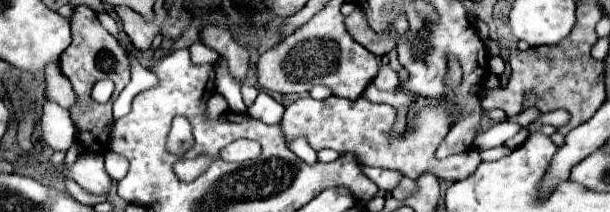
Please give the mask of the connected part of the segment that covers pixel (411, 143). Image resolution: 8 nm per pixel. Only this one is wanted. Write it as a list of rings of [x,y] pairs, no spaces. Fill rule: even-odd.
[[[331,95],[323,101],[317,101],[313,97],[297,99],[295,103],[291,103],[285,109],[281,127],[283,127],[287,141],[291,141],[299,135],[305,135],[309,139],[309,145],[315,151],[319,151],[319,149],[335,149],[337,153],[351,151],[357,155],[357,159],[363,165],[397,169],[411,179],[417,179],[423,173],[431,173],[431,175],[437,175],[437,179],[441,179],[441,181],[455,183],[455,181],[469,177],[469,173],[473,173],[475,167],[479,167],[479,163],[481,163],[477,149],[461,153],[461,155],[451,155],[447,159],[435,157],[439,143],[443,141],[443,137],[447,135],[447,131],[453,123],[451,113],[447,109],[443,109],[441,105],[425,107],[417,115],[415,127],[411,131],[407,129],[397,139],[389,137],[393,123],[395,123],[395,109],[391,105],[371,103],[371,101],[365,101],[363,97],[359,97],[357,101],[349,101],[349,99]]]

